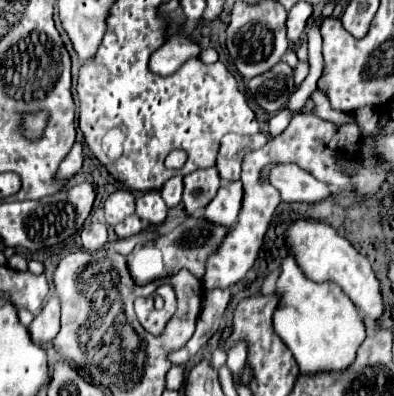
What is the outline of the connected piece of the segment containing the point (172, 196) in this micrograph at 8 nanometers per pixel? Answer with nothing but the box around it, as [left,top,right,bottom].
[161,175,183,207]

